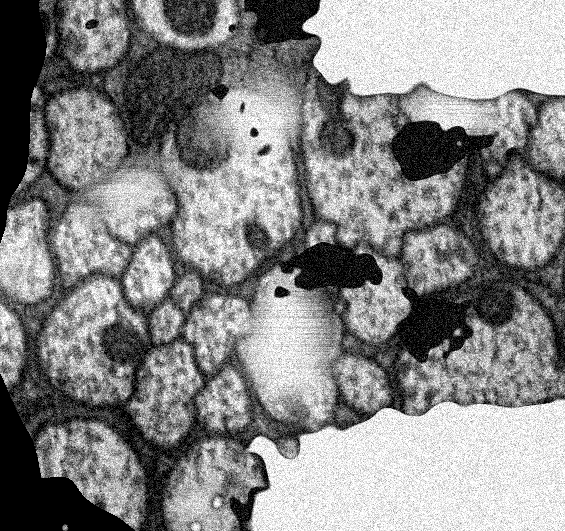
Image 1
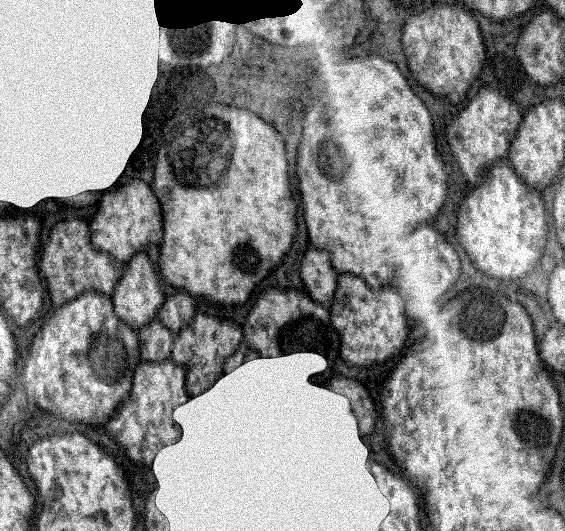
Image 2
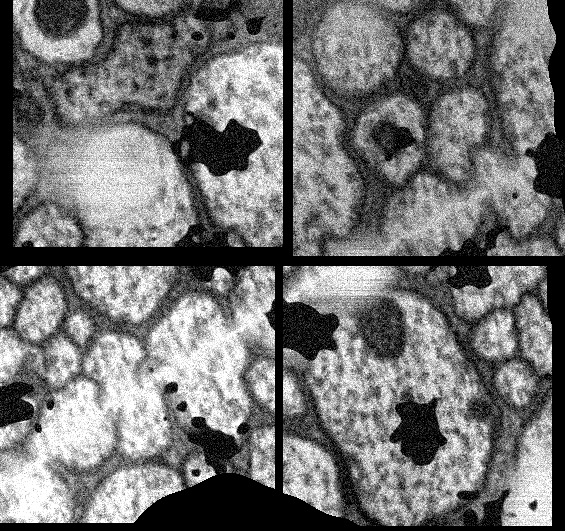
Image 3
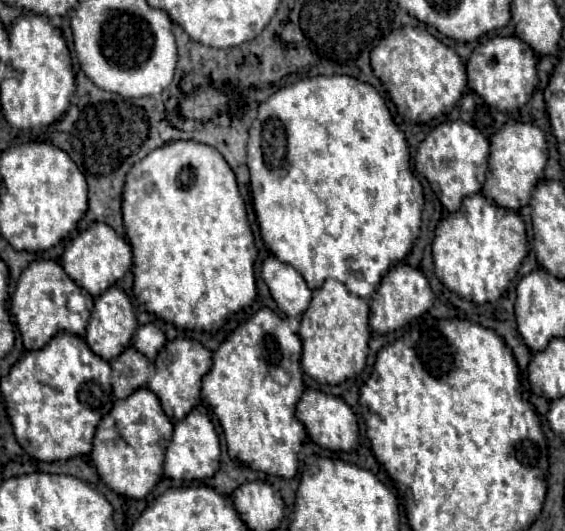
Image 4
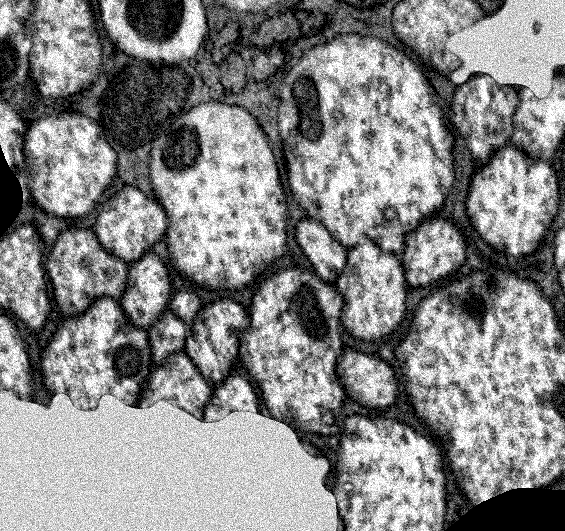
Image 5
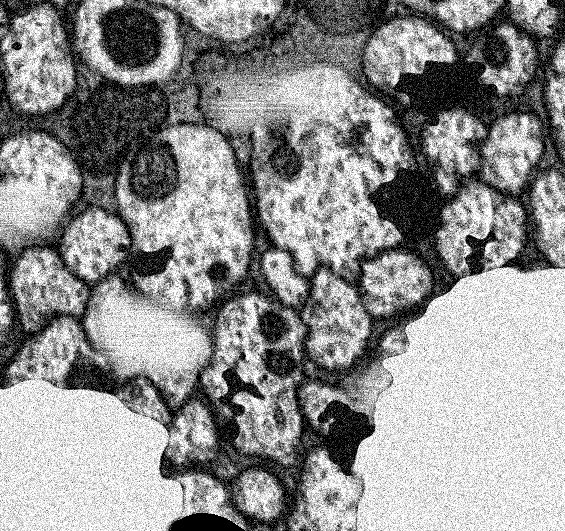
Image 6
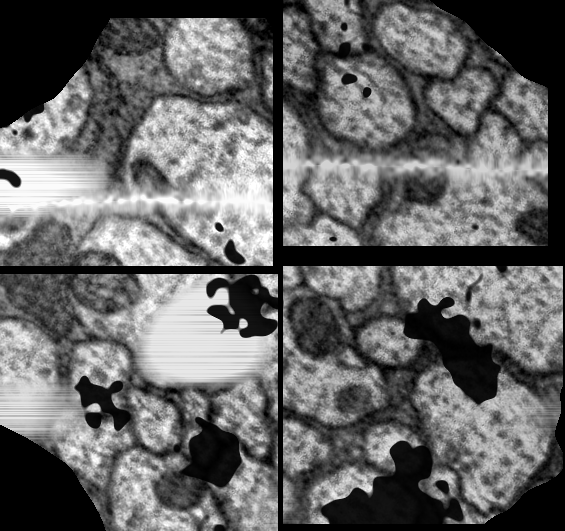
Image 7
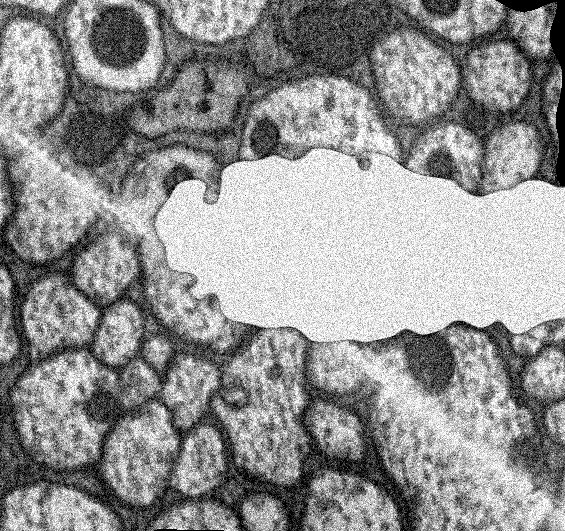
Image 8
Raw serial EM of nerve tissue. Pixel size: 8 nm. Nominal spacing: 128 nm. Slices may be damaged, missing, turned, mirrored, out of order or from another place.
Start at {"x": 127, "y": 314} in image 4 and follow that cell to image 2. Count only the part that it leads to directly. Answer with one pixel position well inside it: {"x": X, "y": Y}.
{"x": 138, "y": 296}

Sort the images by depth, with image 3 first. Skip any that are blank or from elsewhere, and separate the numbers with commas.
3, 8, 4, 5, 6, 1, 7, 2

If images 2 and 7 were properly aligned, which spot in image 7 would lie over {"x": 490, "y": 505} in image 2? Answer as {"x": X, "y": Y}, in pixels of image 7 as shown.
{"x": 552, "y": 311}

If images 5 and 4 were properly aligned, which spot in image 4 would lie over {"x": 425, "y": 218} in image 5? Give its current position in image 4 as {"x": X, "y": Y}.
{"x": 391, "y": 257}

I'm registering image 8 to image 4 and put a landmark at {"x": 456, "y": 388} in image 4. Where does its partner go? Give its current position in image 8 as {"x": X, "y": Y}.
{"x": 449, "y": 384}

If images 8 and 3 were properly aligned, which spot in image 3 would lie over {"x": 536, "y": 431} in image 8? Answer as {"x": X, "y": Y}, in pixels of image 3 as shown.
{"x": 487, "y": 384}

